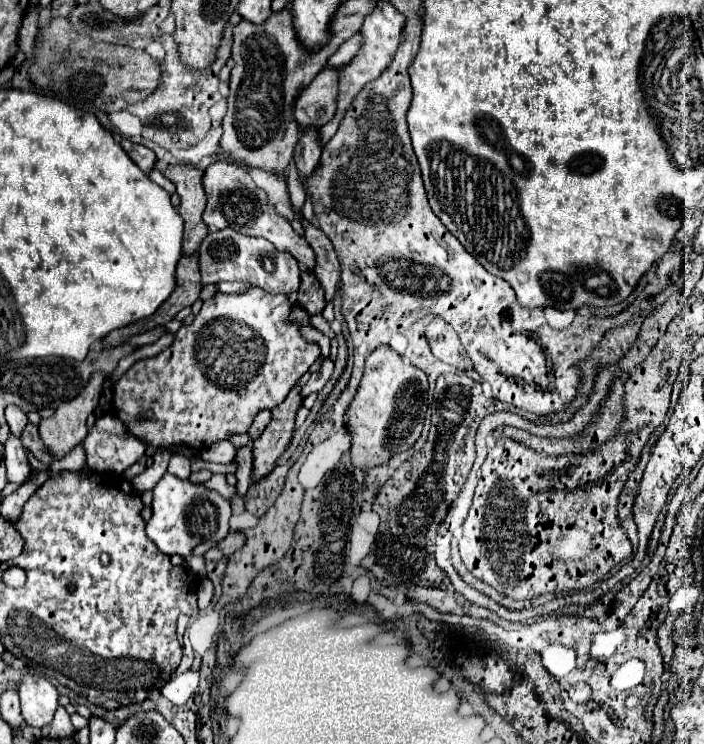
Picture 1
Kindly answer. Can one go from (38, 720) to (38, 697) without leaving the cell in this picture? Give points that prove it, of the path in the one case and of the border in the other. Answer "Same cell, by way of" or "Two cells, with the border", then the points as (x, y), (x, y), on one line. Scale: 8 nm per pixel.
Same cell, by way of (33, 709)

